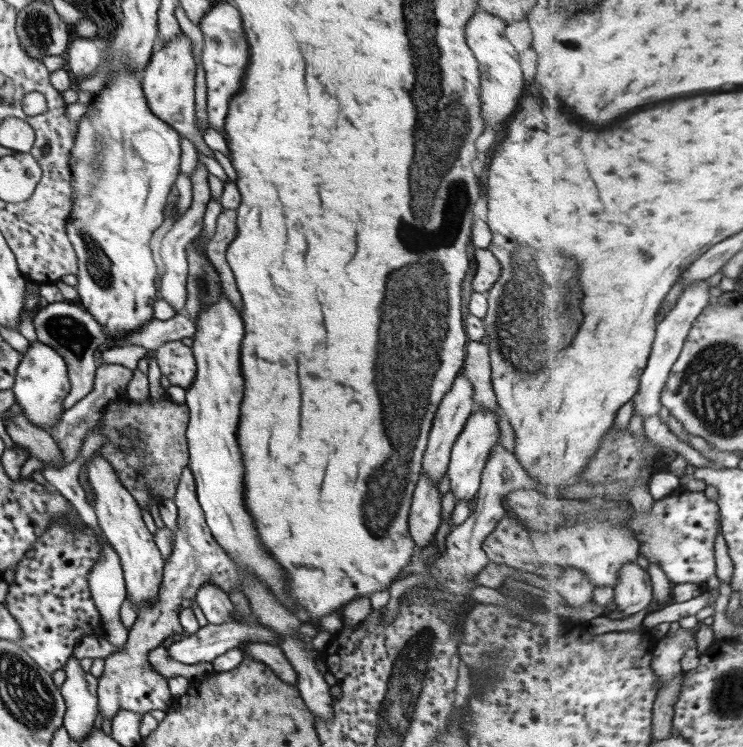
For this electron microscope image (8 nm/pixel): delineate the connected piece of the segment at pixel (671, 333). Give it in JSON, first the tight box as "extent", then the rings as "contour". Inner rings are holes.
{"extent":[634,281,713,419],"contour":[[[701,281],[694,285],[688,286],[679,296],[676,304],[666,313],[664,319],[658,323],[658,330],[653,349],[650,354],[650,360],[646,370],[642,374],[639,393],[634,397],[634,412],[641,414],[644,419],[657,416],[663,403],[661,402],[661,393],[665,388],[673,365],[677,362],[683,344],[689,336],[693,323],[696,318],[710,305],[713,297],[709,292],[709,282]]]}

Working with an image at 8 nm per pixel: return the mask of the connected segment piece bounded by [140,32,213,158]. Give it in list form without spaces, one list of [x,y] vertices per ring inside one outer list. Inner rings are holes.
[[[181,32],[175,38],[164,42],[158,50],[150,54],[149,62],[144,66],[140,75],[141,88],[149,110],[163,122],[166,122],[180,136],[193,142],[195,148],[205,156],[212,157],[213,153],[201,139],[201,133],[194,123],[193,76],[195,62],[191,55],[191,42]]]

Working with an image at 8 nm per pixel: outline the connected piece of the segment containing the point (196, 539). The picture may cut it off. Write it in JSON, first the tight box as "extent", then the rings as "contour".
{"extent":[96,468,240,720],"contour":[[[189,468],[181,472],[173,498],[177,509],[176,531],[167,563],[164,563],[162,579],[155,600],[140,604],[136,619],[128,630],[123,650],[110,654],[104,660],[102,675],[96,678],[96,697],[102,720],[112,718],[118,710],[145,713],[149,710],[170,710],[173,699],[165,683],[165,677],[157,674],[149,665],[146,652],[160,646],[170,634],[184,634],[177,620],[181,600],[194,597],[204,582],[218,586],[223,592],[233,588],[240,591],[239,570],[236,564],[219,546],[204,521],[204,514],[197,502],[194,480]]]}

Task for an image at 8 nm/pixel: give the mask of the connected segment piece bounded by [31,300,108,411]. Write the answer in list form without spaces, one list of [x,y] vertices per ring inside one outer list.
[[[62,300],[37,307],[31,312],[31,320],[36,340],[58,351],[59,356],[65,361],[70,389],[63,398],[62,408],[63,411],[68,410],[91,390],[96,354],[101,344],[108,344],[108,336],[91,314],[76,302]]]

